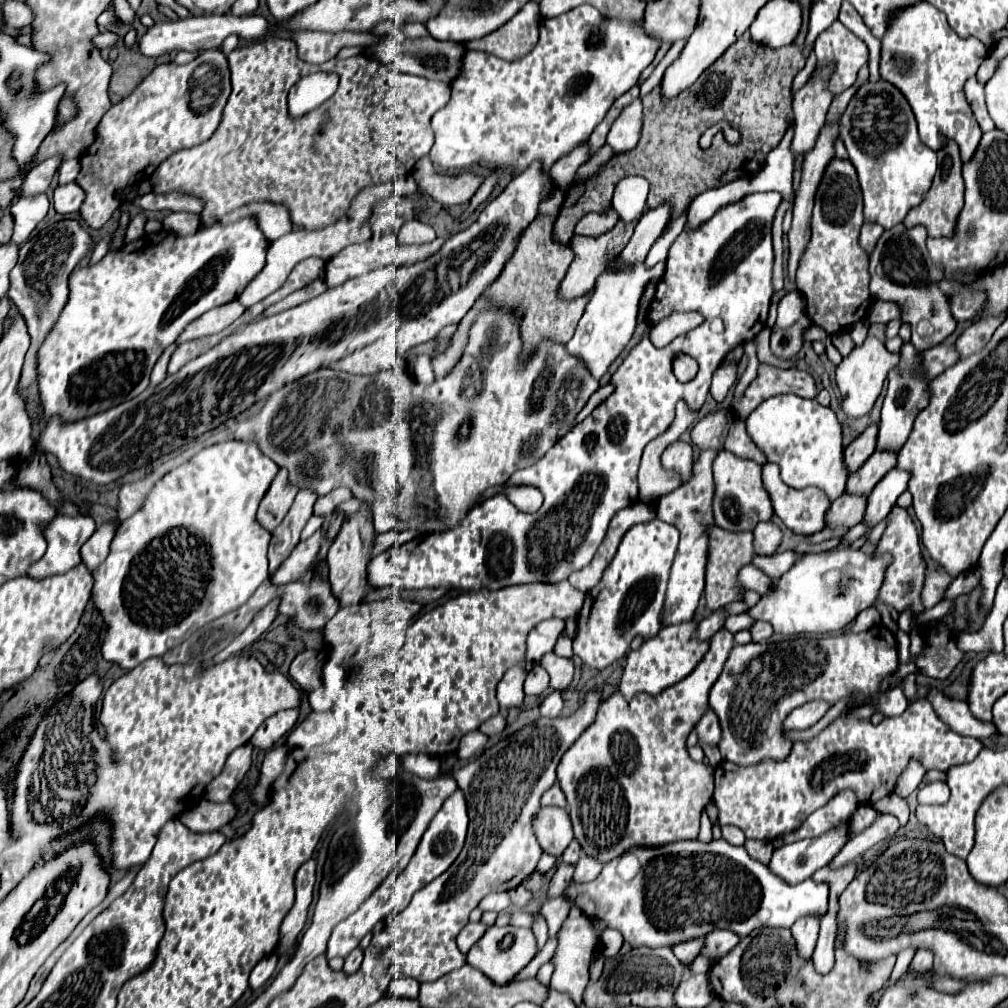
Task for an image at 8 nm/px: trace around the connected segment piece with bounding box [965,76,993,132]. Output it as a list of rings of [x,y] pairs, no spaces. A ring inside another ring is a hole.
[[[973,76],[967,80],[965,84],[965,94],[967,94],[967,102],[981,126],[983,132],[989,132],[993,130],[993,120],[989,118],[989,112],[987,112],[987,106],[985,106],[985,92],[983,92],[983,84]]]

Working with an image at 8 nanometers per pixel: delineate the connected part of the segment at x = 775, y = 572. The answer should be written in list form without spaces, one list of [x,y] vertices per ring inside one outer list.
[[[777,552],[777,554],[773,554],[773,556],[755,556],[753,558],[753,564],[757,566],[757,568],[761,568],[771,580],[779,580],[783,574],[785,574],[785,570],[797,560],[797,558],[801,558],[801,556],[797,556],[795,552]]]

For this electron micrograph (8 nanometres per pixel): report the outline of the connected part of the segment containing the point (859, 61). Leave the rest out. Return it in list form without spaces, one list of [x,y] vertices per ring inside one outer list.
[[[835,20],[827,30],[817,36],[815,54],[819,64],[835,62],[835,72],[827,84],[833,94],[841,94],[855,80],[857,72],[869,60],[869,50],[861,38],[857,38],[849,28]]]

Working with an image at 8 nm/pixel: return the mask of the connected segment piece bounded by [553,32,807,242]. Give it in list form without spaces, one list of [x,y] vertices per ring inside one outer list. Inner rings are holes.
[[[745,32],[719,60],[715,60],[695,84],[685,88],[679,96],[663,100],[661,84],[655,86],[647,96],[643,96],[643,132],[635,150],[615,156],[603,170],[573,186],[565,194],[559,218],[555,222],[555,238],[559,242],[569,242],[573,238],[573,228],[579,220],[579,214],[601,212],[611,206],[613,190],[621,176],[645,176],[649,178],[649,208],[655,208],[663,202],[671,202],[671,218],[677,218],[687,202],[709,188],[717,188],[725,182],[737,178],[753,178],[757,170],[763,168],[767,154],[781,142],[789,122],[793,120],[793,78],[805,66],[807,58],[803,50],[795,44],[785,48],[769,48],[751,40],[751,34]],[[719,120],[737,122],[741,130],[741,142],[731,146],[725,142],[723,134],[715,134],[713,144],[707,152],[699,148],[701,134],[717,124]]]

